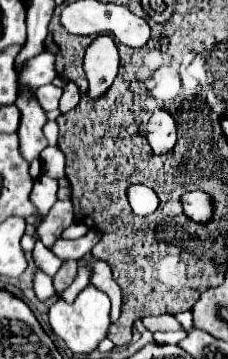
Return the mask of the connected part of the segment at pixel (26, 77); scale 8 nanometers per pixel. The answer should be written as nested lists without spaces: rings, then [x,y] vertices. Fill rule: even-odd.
[[[42,51],[40,55],[36,55],[34,59],[30,59],[26,63],[26,67],[22,70],[20,81],[24,85],[28,85],[32,91],[36,91],[36,87],[54,81],[56,77],[56,69],[54,69],[54,61],[56,55],[52,51]]]

